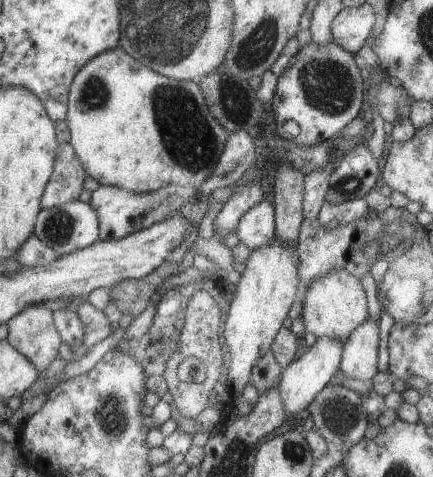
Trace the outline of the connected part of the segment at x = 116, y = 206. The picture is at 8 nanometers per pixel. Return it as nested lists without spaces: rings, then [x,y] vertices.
[[[166,184],[156,192],[134,194],[122,188],[110,185],[101,185],[92,192],[90,206],[96,212],[99,220],[99,240],[122,239],[130,234],[150,228],[172,214],[182,210],[182,206],[194,198],[194,187],[174,186]]]

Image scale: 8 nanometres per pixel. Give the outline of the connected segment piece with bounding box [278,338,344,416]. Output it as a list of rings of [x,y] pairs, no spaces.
[[[317,338],[308,352],[304,352],[298,360],[283,370],[278,390],[282,398],[282,406],[286,416],[293,416],[308,408],[308,404],[316,398],[340,369],[343,358],[343,342],[334,338]]]

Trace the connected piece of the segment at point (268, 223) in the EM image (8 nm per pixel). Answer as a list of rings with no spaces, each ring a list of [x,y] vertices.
[[[264,199],[258,206],[246,212],[238,222],[236,233],[242,244],[246,244],[250,250],[258,250],[270,244],[276,237],[273,203]]]

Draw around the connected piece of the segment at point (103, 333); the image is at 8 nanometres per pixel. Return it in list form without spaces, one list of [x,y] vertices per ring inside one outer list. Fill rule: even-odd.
[[[86,301],[80,304],[77,312],[84,326],[84,345],[88,348],[111,336],[111,321],[103,311],[97,310],[90,302]]]

